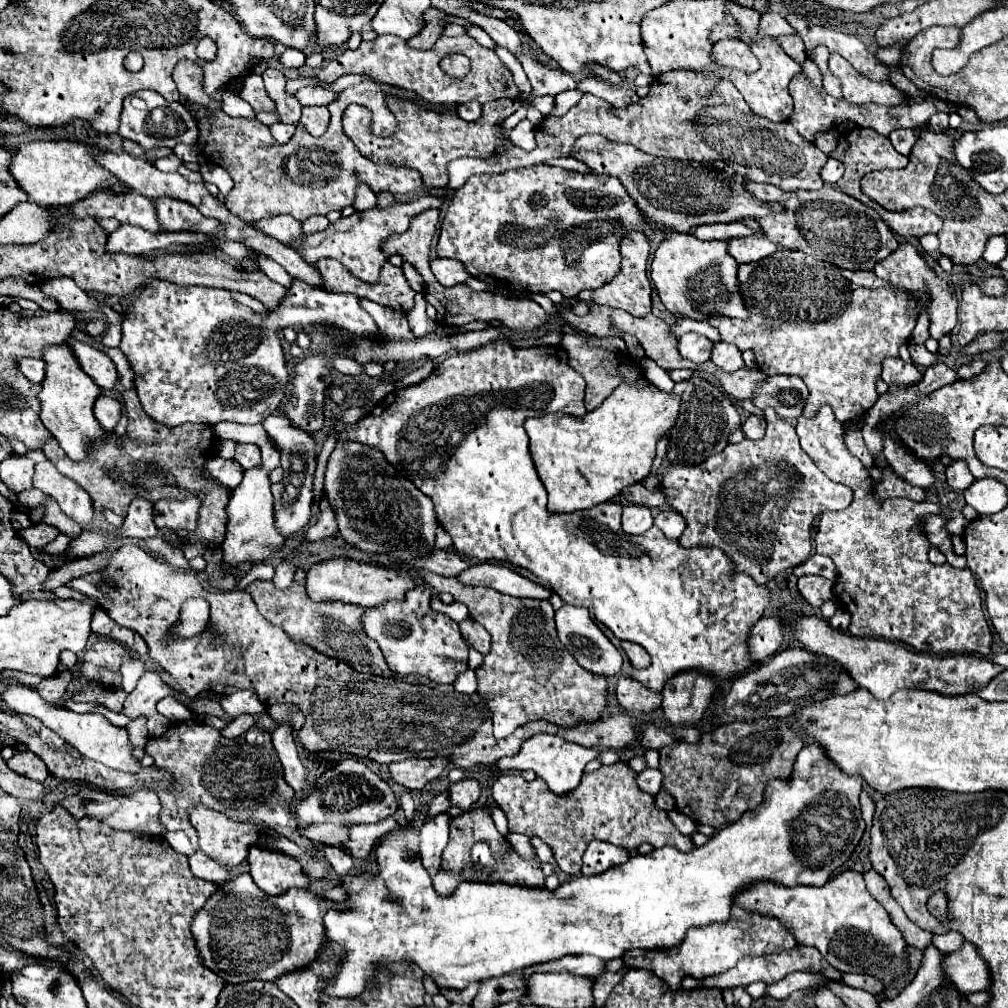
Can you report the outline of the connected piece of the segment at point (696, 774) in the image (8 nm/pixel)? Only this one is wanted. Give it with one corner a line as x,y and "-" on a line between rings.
763,719
757,723
741,723
733,721
727,725
719,725
717,729
703,735
699,745
689,743
673,743
671,747
663,747
659,771
663,773
663,791
675,799
675,809
695,823
711,825
711,827
725,827
737,821
745,811
755,809
763,801
763,791
767,781
771,779
789,779
791,769
795,763
797,753
805,745
803,737
799,737
783,719

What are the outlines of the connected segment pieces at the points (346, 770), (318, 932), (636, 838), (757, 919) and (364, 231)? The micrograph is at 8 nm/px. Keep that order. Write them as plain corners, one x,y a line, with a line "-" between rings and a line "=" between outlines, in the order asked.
345,759
339,761
331,771
317,779
315,791
299,801
295,815
301,823
335,823
335,825
357,825
357,823
377,823
399,809
397,795
387,781
379,779
361,761
=
243,873
223,887
203,905
203,909
195,915
191,933
195,935
197,949
203,957
203,963
211,967
217,975
221,975
227,983
241,983
251,979
275,981
281,973
301,969
317,957
319,947
325,943
323,935
323,915
327,907
337,907
335,901
325,901
311,895
307,889
289,889
285,895
269,897
253,883
249,873
=
623,761
587,773
581,785
567,795
555,795
543,779
529,783
519,773
499,775
491,791
495,803
509,819
509,833
543,839
551,847
559,867
569,875
577,875
581,871
581,857
593,839
603,839
627,849
639,847
641,843
649,843
653,847
673,845
679,851
695,849
691,837
679,833
665,811
655,809
653,795
643,793
637,787
635,771
631,771
=
733,907
733,915
727,923
711,923
707,927
691,927
687,931
685,941
681,943
681,957
679,949
669,949
669,965
663,965
661,977
671,989
679,989
681,981
685,975
691,975
695,979
705,979
709,975
719,975
723,971
729,971
735,967
735,963
745,957
745,955
763,955
763,953
773,953
773,951
783,951
789,947
795,947
797,941
793,935
777,921
769,919
757,913
747,913
741,907
=
421,197
417,201
411,203
397,203
395,207
387,207
387,209
371,209
371,211
355,211
351,217
341,217
337,223
331,223
329,229
319,231
319,233
311,233
305,235
301,241
301,257
307,259
307,263
317,263
323,257
343,257
345,265
349,265
349,271
353,275
357,275
359,279
373,283
377,281
379,269
383,265
383,261
387,261
387,257
381,251
381,241
389,235
389,233
403,233
409,227
409,219
425,209
439,209
443,205
445,197

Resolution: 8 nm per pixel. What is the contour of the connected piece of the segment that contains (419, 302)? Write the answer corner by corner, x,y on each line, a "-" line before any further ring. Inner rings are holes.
417,293
415,295
415,307
413,307
411,313
407,313
410,329
415,335
425,335
425,333
437,329
437,321
427,317
425,307
427,307
427,301
425,301
423,293

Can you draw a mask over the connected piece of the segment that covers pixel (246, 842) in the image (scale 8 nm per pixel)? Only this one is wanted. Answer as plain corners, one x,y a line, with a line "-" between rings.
195,805
189,811
189,817
199,833
199,847
203,853
219,863
229,863
231,867
237,867
247,859
249,847
257,837
249,823
233,821
203,805

